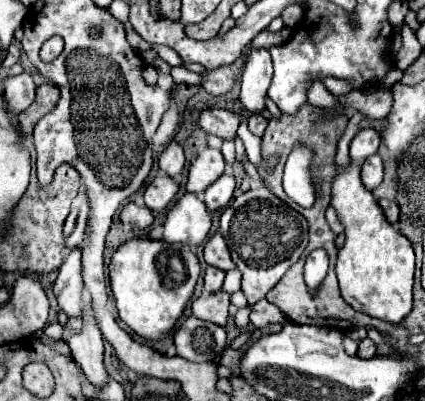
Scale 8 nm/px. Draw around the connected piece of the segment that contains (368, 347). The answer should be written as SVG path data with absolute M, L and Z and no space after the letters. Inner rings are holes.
M370 337L362 339L362 341L358 343L358 357L362 357L362 359L372 359L374 355L376 355L376 345L374 345L374 341L372 341Z

